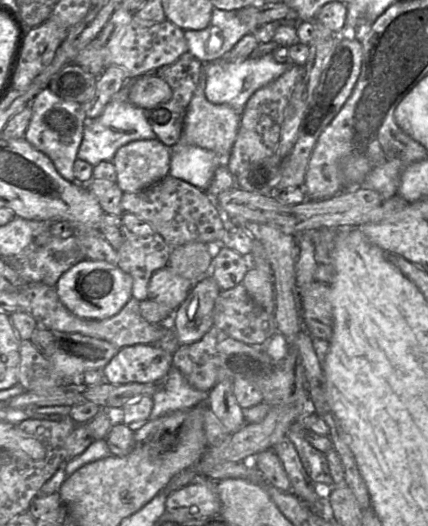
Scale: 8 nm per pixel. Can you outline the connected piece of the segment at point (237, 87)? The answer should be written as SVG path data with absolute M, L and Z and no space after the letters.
M273 53L260 58L246 58L240 62L231 62L223 58L204 64L206 75L205 96L213 104L226 104L240 115L251 98L260 88L280 77L291 66L292 62L284 64L275 60Z

